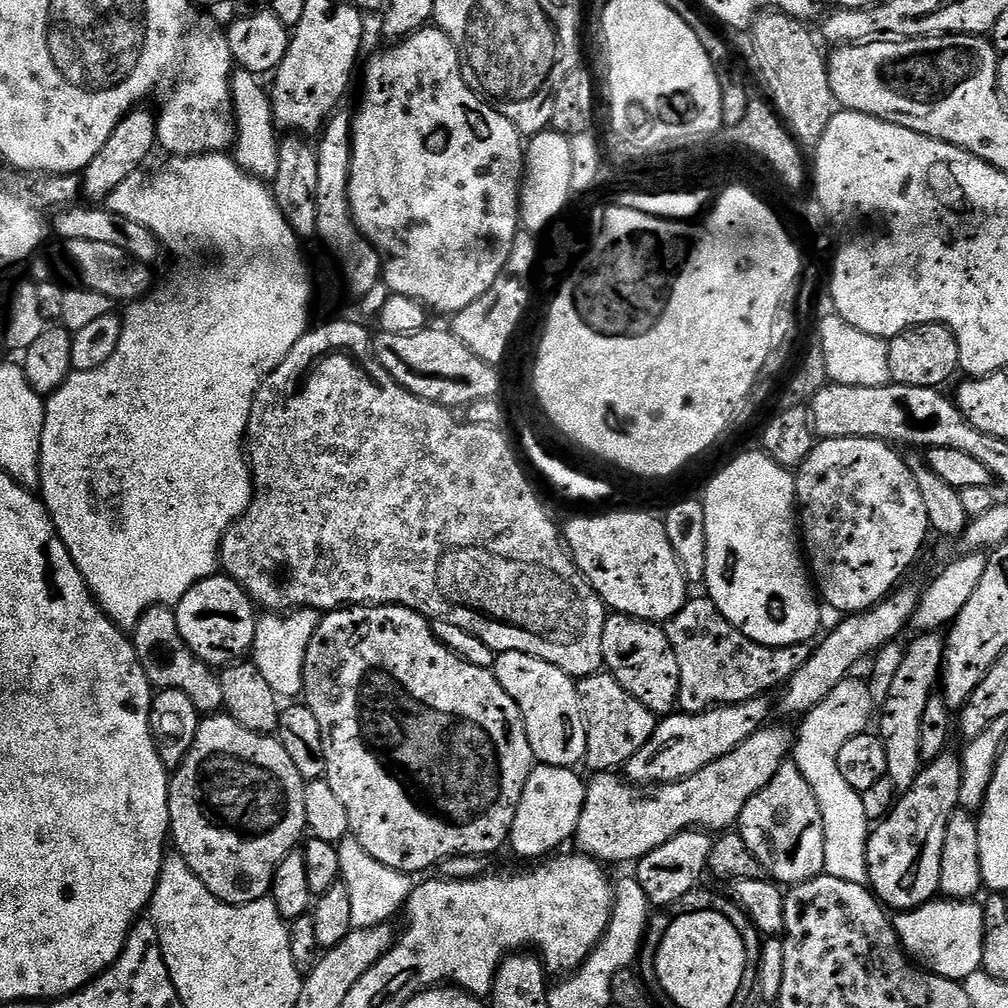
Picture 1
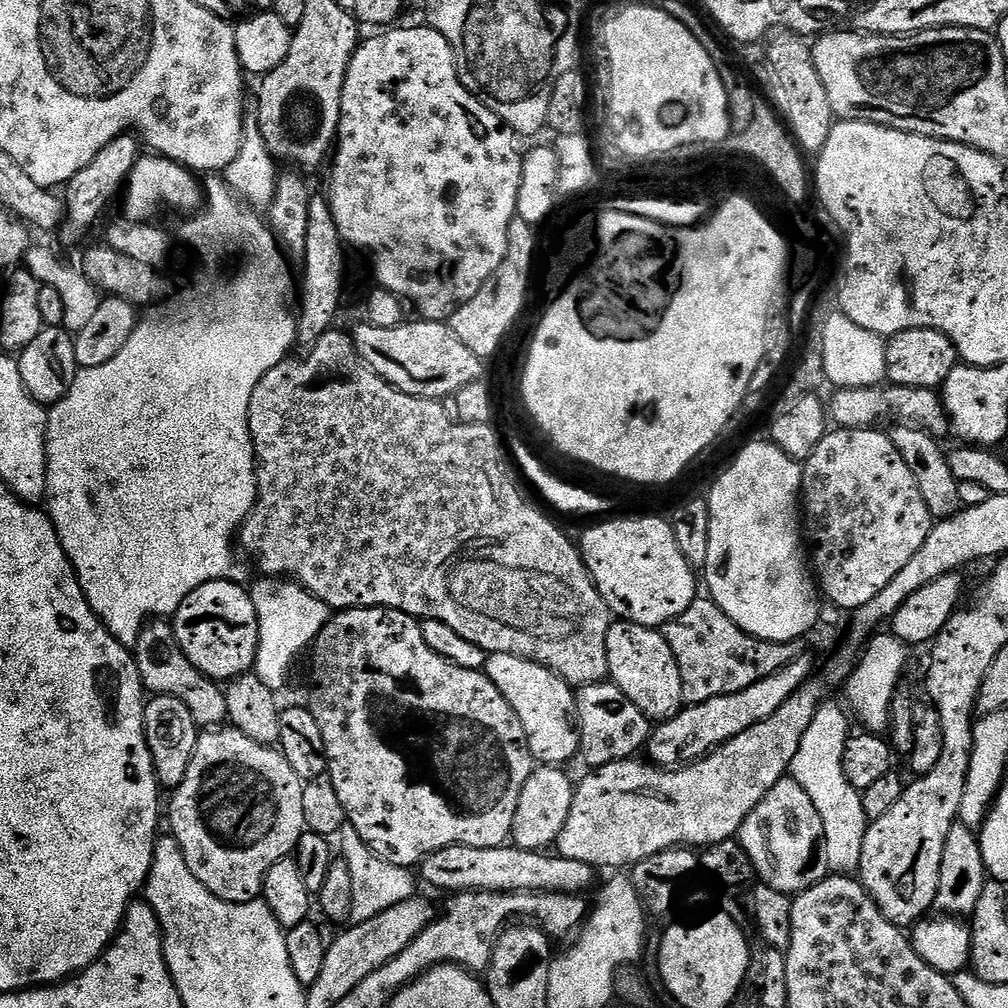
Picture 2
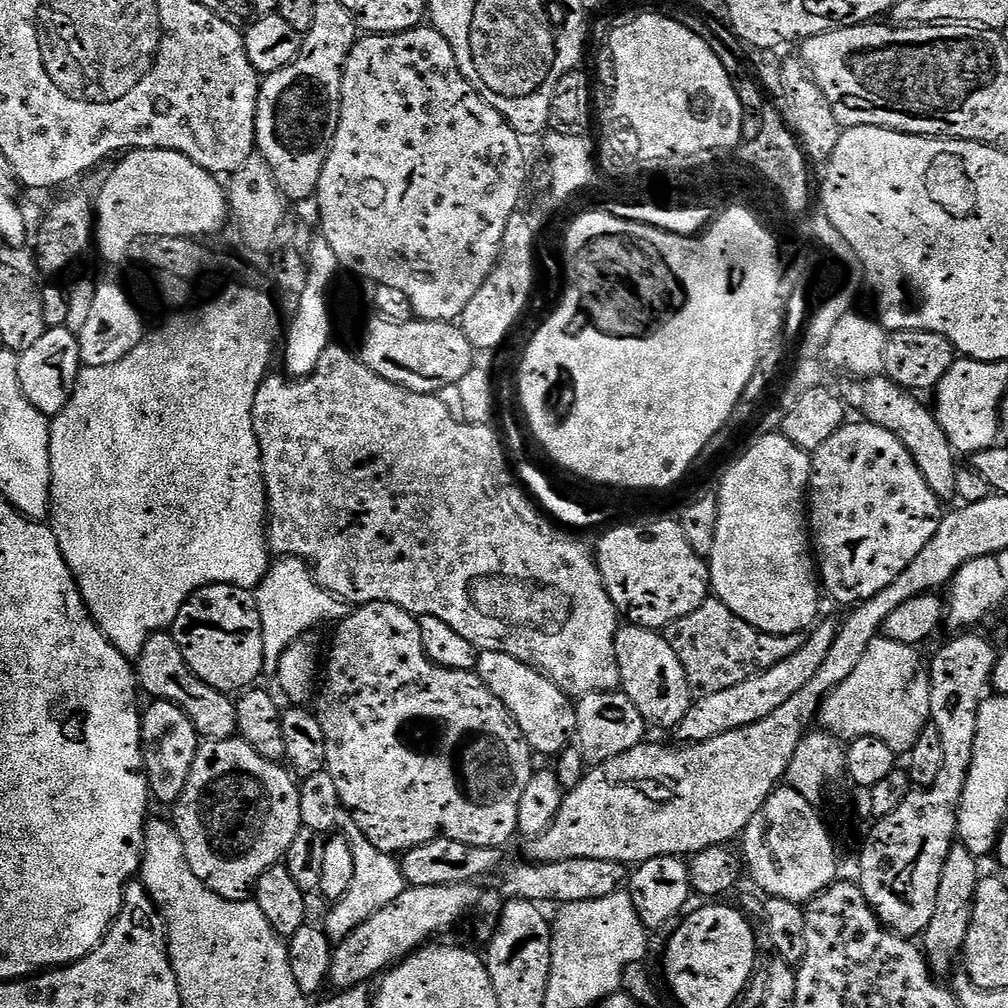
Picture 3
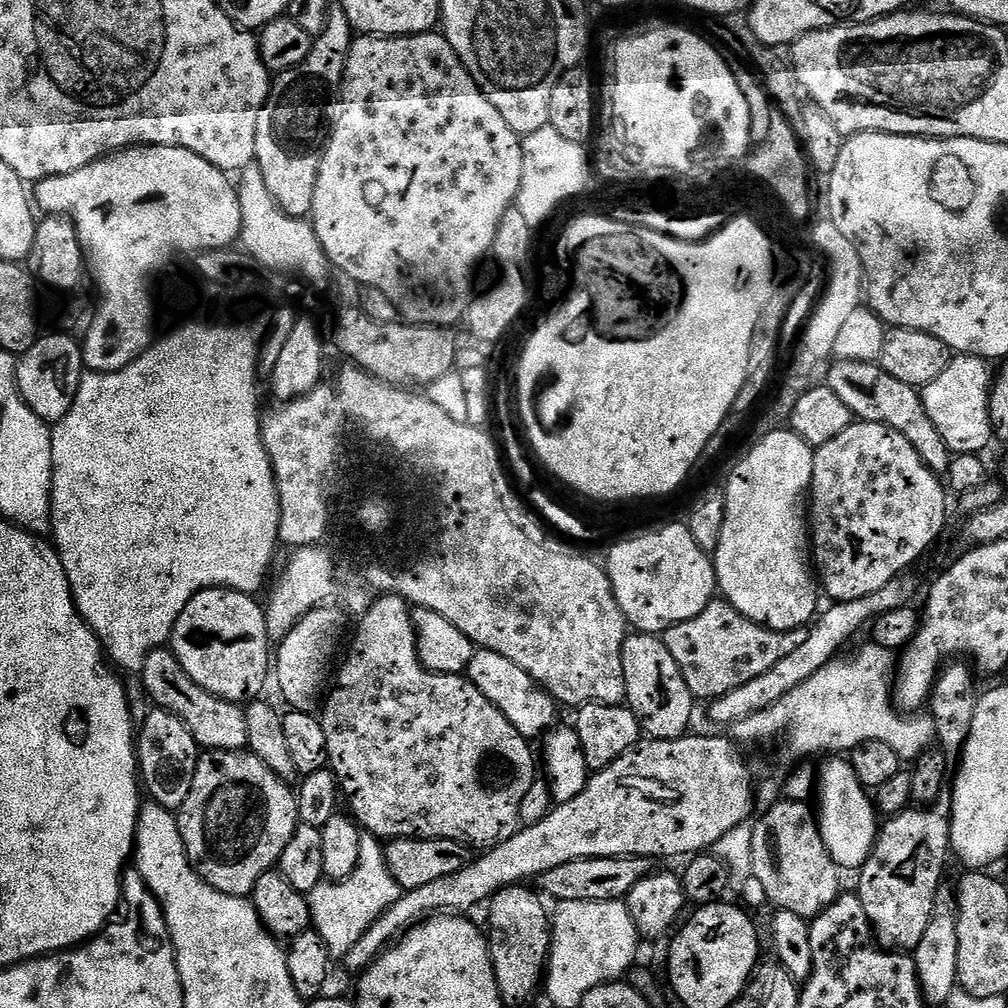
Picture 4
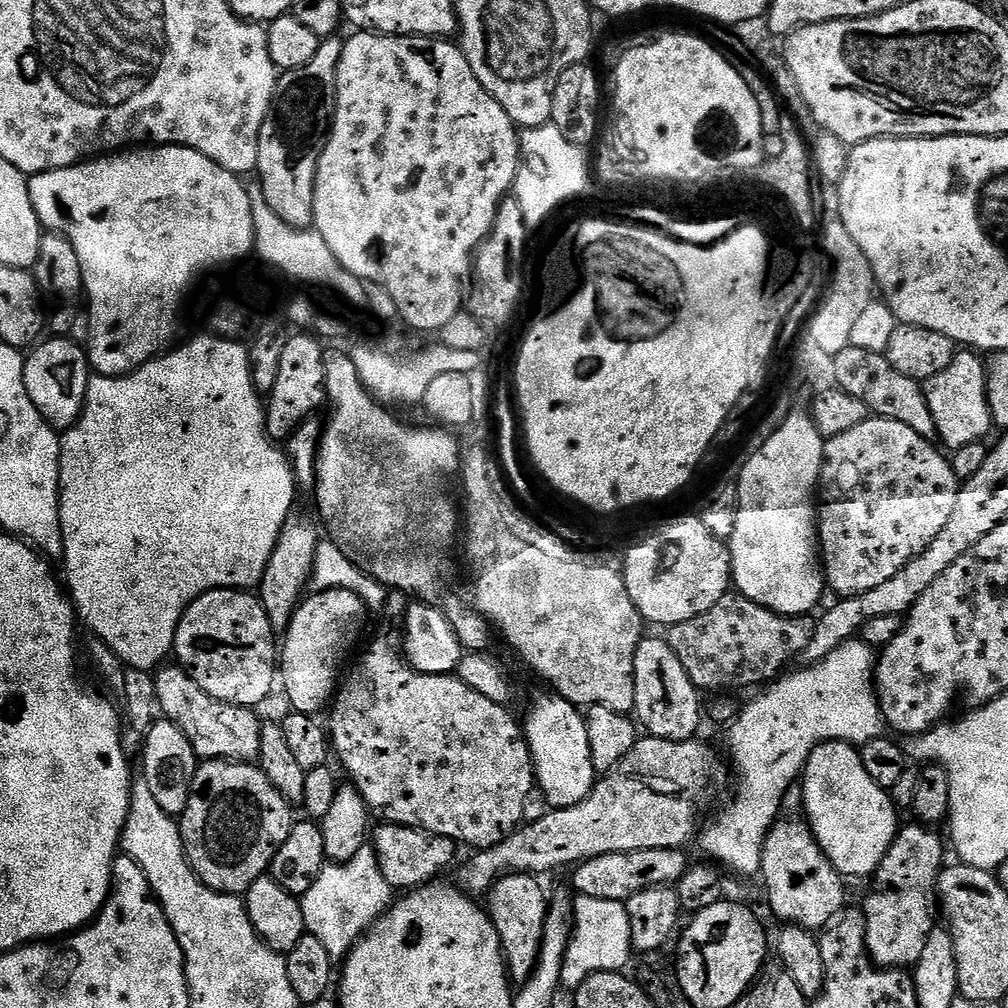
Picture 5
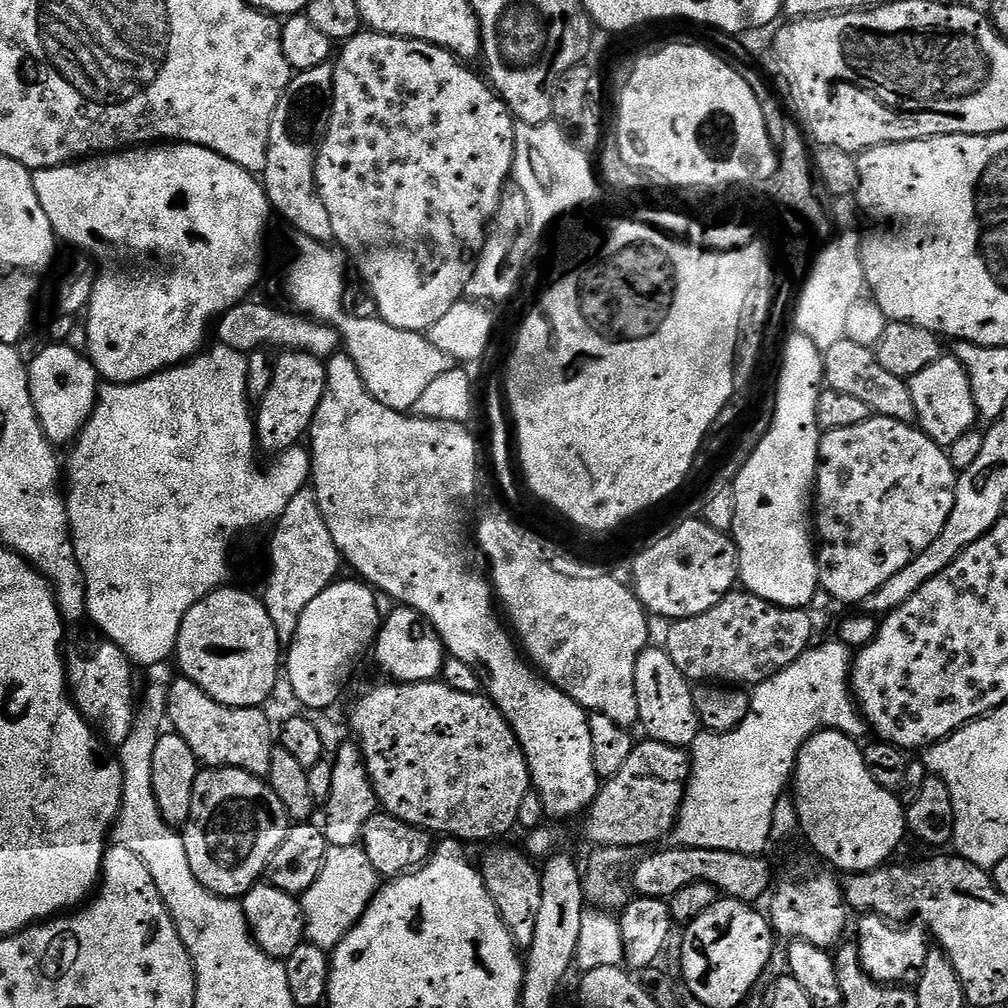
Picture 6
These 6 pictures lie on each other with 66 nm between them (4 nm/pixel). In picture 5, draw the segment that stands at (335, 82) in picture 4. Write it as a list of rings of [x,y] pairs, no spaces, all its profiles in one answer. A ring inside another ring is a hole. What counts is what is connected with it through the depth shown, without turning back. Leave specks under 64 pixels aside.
[[[340,38],[321,39],[318,54],[306,62],[306,66],[284,72],[276,81],[276,93],[272,99],[272,108],[260,131],[258,142],[258,162],[255,175],[262,190],[265,202],[270,210],[290,226],[311,229],[315,221],[314,186],[318,162],[322,158],[322,150],[328,141],[328,133],[332,131],[332,115],[336,112],[336,91],[338,90],[338,62],[342,58],[344,40]]]

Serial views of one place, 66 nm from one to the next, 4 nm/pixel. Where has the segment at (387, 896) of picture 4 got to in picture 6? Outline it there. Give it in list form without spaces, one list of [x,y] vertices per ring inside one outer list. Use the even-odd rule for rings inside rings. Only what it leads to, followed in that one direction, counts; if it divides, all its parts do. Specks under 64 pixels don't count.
[[[329,847],[322,862],[322,874],[314,878],[314,886],[310,886],[302,897],[307,943],[325,950],[339,946],[344,935],[360,921],[381,883],[381,877],[377,876],[374,866],[370,866],[370,858],[366,858],[363,847]]]

